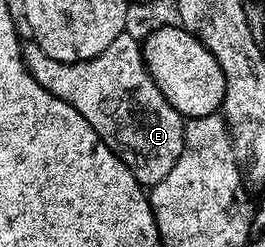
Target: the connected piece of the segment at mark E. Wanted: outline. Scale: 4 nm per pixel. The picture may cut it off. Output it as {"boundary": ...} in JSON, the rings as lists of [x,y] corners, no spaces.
{"boundary":[[[122,31],[101,55],[73,62],[50,59],[40,45],[28,41],[21,48],[21,57],[31,77],[44,90],[70,103],[130,167],[140,185],[154,186],[168,175],[183,149],[185,120],[151,77],[138,39]]]}

